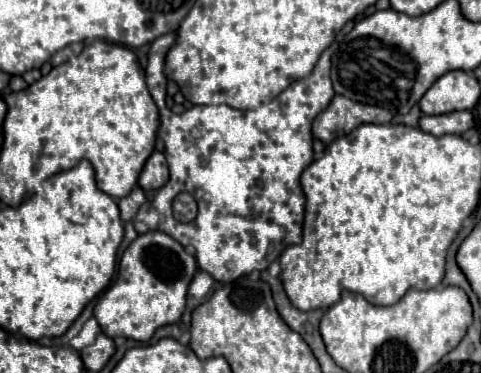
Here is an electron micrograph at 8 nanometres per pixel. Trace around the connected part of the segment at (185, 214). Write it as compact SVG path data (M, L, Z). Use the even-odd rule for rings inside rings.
M179 193L179 195L173 199L173 213L175 213L175 219L181 221L181 223L193 221L195 215L197 215L195 197L193 197L191 193Z

